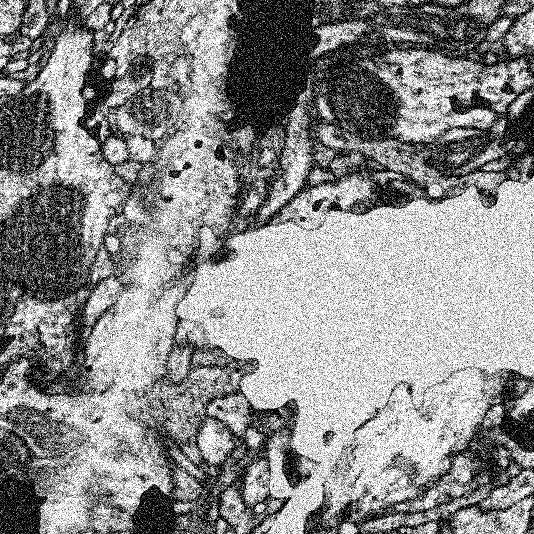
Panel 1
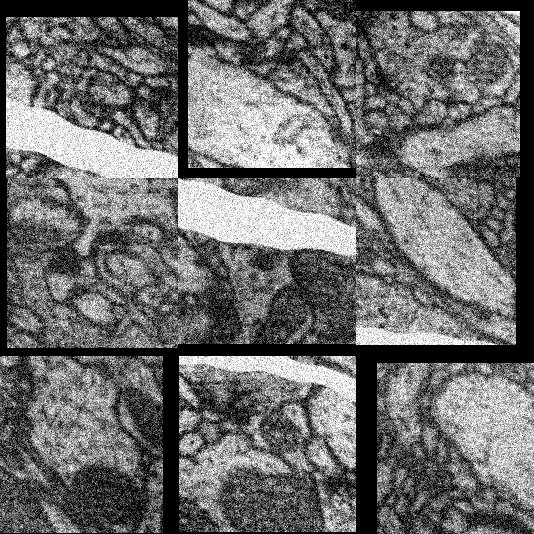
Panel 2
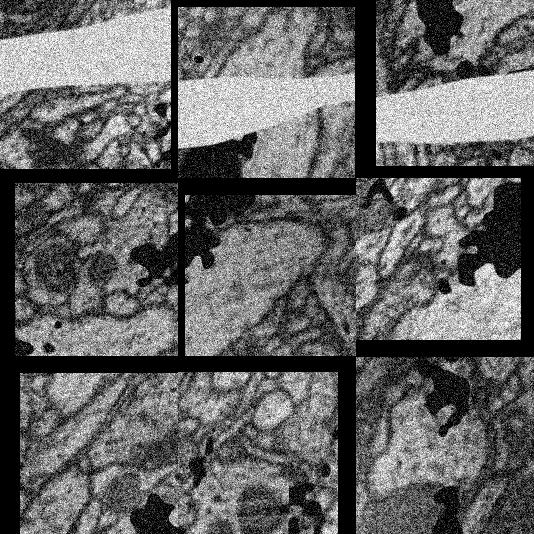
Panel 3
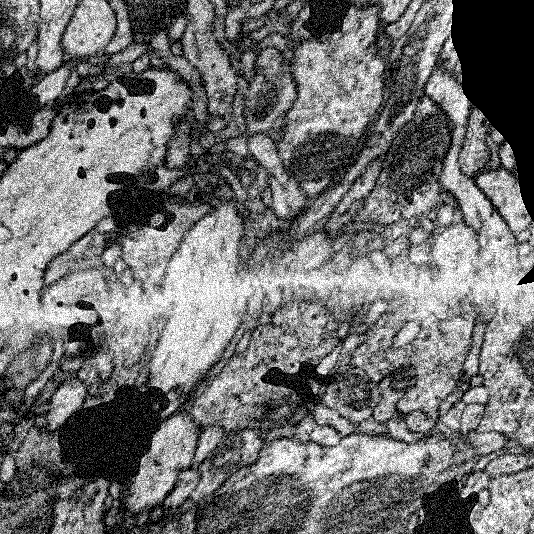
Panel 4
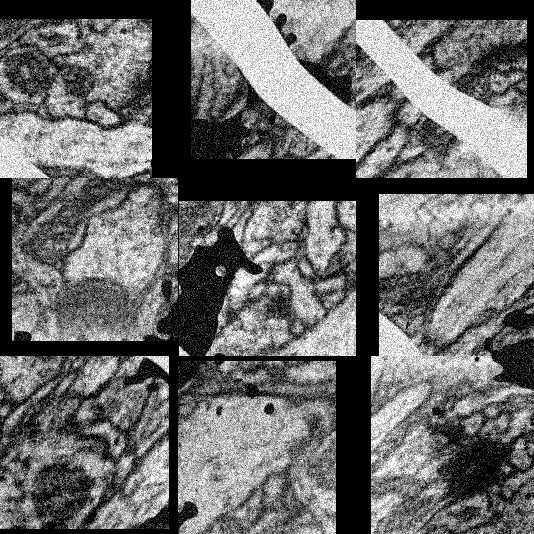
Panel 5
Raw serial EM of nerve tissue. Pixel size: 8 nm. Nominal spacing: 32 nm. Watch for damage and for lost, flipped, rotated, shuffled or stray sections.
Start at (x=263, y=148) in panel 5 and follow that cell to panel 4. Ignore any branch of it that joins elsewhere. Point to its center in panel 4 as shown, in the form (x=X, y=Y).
(x=21, y=373)

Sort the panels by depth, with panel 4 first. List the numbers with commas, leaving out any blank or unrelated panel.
4, 2, 1, 3, 5

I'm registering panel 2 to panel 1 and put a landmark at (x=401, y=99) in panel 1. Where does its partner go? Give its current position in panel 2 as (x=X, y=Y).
(x=94, y=463)

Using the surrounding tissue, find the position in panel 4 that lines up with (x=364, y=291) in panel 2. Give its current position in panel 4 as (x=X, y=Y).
(x=288, y=326)

